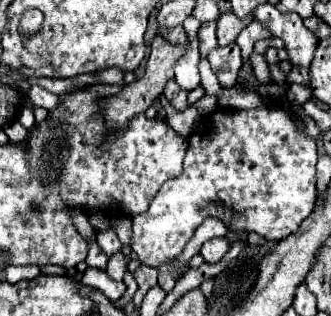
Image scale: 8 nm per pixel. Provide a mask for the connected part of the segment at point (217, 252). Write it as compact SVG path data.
M216 237L216 239L206 241L206 243L202 245L200 253L202 253L202 257L204 257L206 263L218 263L218 261L226 255L228 247L230 247L230 243L228 243L226 237Z

